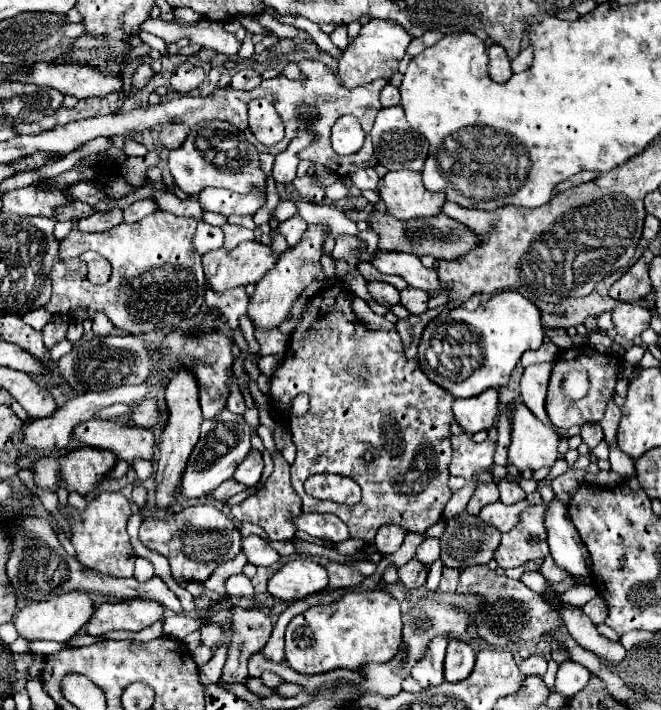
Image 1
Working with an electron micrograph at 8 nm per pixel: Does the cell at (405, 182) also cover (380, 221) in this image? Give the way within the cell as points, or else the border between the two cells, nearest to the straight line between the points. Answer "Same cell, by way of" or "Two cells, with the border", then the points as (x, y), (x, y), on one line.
Two cells, with the border (383, 209), (387, 211), (387, 214), (393, 216), (393, 218), (404, 221), (415, 219), (418, 217), (436, 216), (442, 213)

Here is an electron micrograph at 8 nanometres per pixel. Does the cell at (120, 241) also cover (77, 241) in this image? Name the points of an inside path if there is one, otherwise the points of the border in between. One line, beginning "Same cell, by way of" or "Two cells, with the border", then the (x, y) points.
Same cell, by way of (99, 238)

